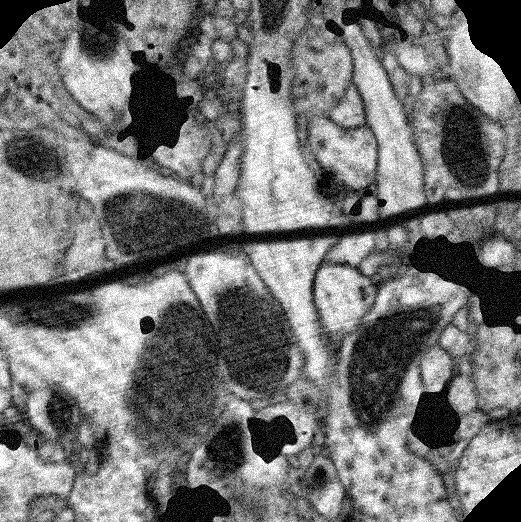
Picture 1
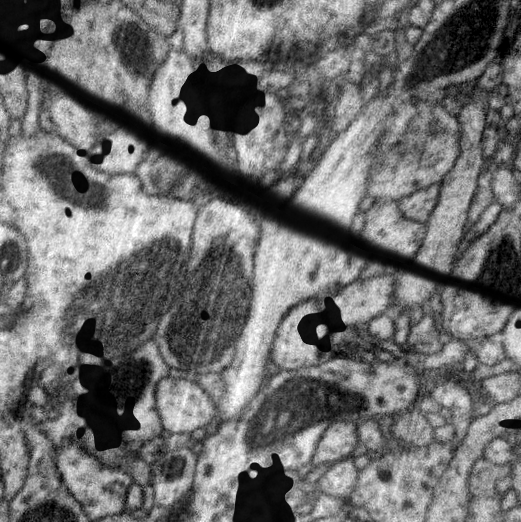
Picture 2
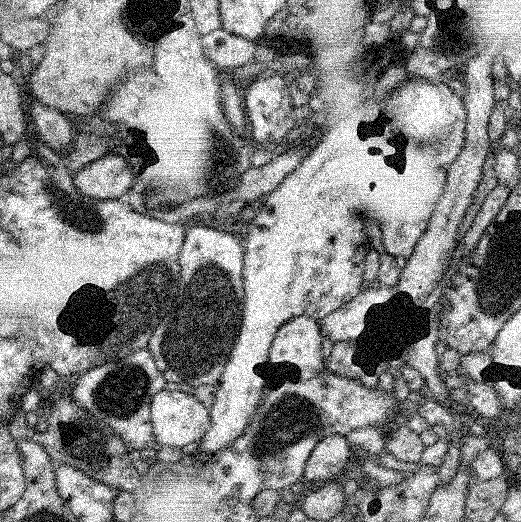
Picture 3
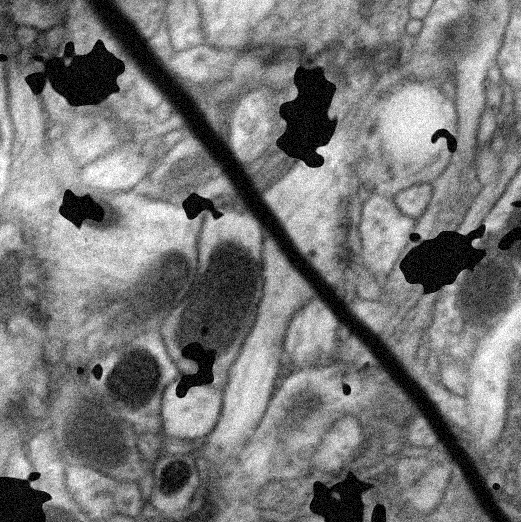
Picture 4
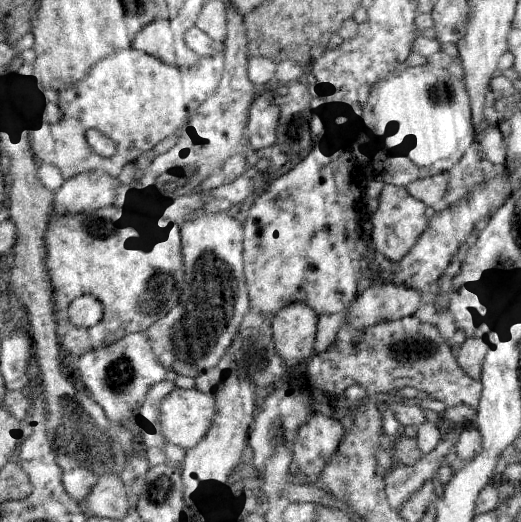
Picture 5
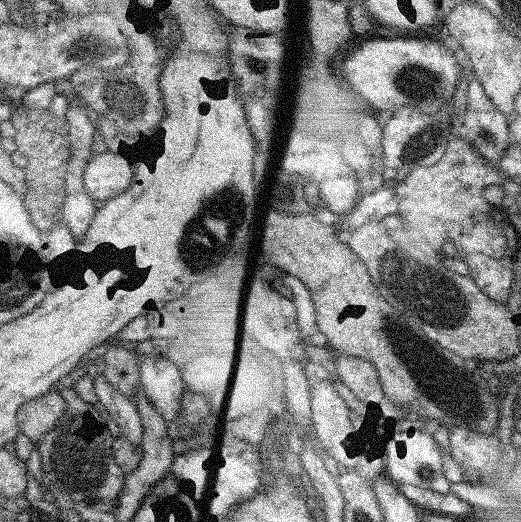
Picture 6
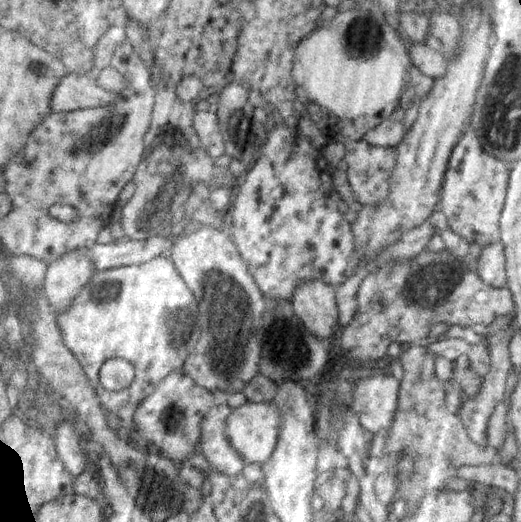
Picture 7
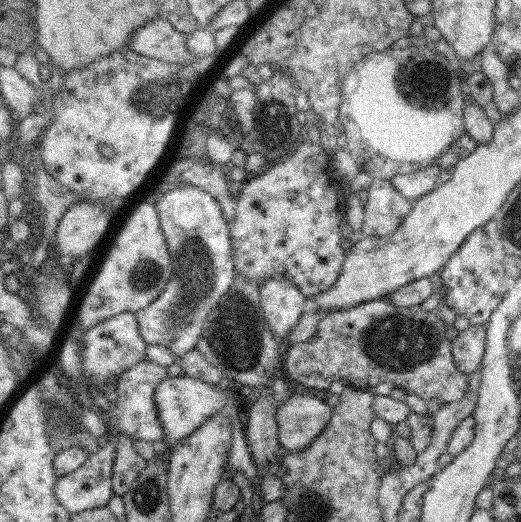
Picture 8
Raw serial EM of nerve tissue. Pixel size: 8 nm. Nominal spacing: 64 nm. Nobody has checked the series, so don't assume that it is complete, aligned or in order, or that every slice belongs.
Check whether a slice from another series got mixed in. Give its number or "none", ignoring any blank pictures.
6

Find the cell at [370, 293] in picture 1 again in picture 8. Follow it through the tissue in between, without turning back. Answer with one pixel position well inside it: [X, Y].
[284, 304]

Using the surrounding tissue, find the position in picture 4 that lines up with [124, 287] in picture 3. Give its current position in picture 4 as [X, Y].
[137, 277]

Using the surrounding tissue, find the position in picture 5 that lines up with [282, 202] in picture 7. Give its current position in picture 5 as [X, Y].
[303, 215]

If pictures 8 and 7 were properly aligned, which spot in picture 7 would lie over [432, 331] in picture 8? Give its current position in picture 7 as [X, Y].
[452, 262]

